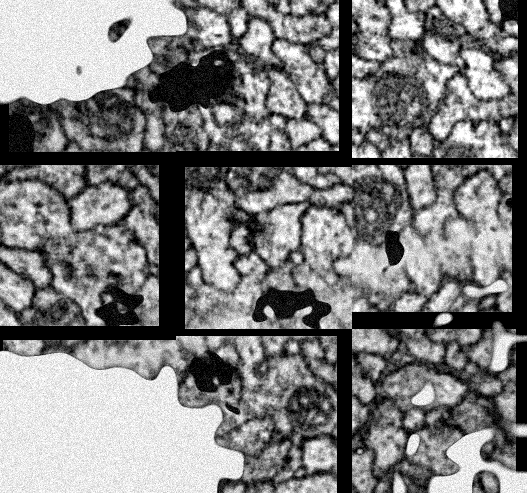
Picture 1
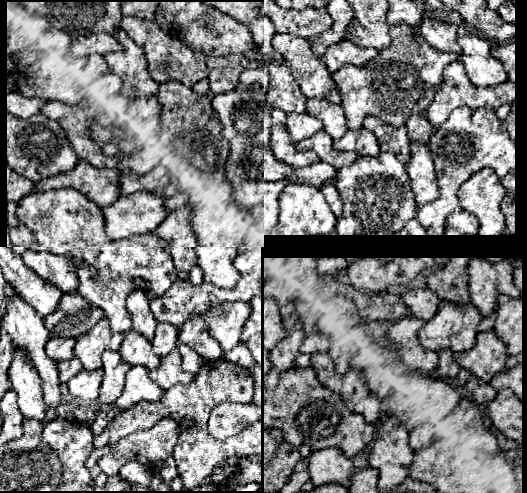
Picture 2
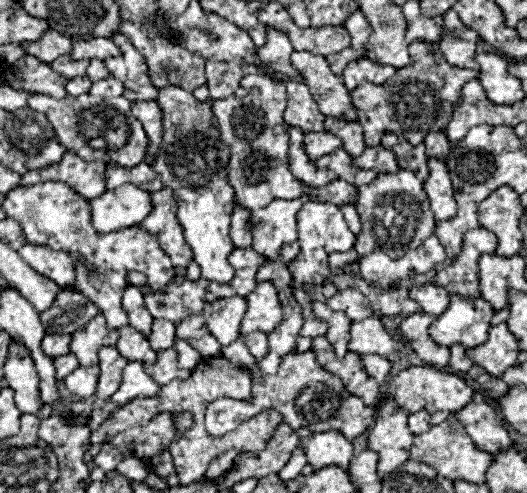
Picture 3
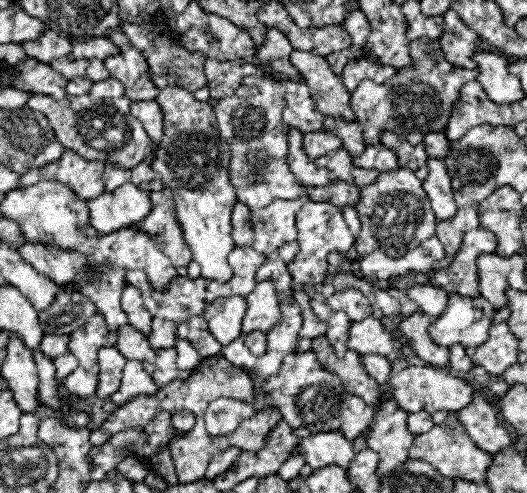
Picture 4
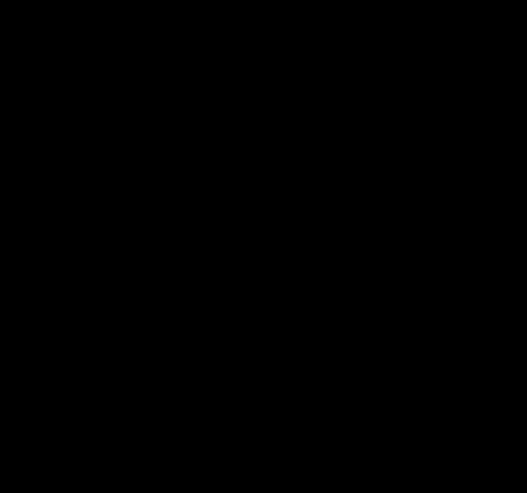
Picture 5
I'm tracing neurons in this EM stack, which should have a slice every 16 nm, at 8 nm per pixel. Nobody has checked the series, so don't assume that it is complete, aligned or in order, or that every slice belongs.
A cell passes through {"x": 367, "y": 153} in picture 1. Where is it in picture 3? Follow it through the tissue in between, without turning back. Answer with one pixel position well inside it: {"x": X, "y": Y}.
{"x": 379, "y": 159}

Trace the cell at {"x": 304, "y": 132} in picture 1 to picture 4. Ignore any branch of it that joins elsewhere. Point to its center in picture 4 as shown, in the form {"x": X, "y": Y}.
{"x": 316, "y": 145}

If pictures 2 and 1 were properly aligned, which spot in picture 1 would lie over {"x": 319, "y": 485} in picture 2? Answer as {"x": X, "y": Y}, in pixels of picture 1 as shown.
{"x": 311, "y": 473}

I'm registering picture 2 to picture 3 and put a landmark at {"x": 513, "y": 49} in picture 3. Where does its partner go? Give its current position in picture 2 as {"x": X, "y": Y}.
{"x": 495, "y": 31}

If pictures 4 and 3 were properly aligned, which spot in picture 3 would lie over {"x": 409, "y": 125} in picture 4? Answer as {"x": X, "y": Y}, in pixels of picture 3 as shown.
{"x": 409, "y": 125}

